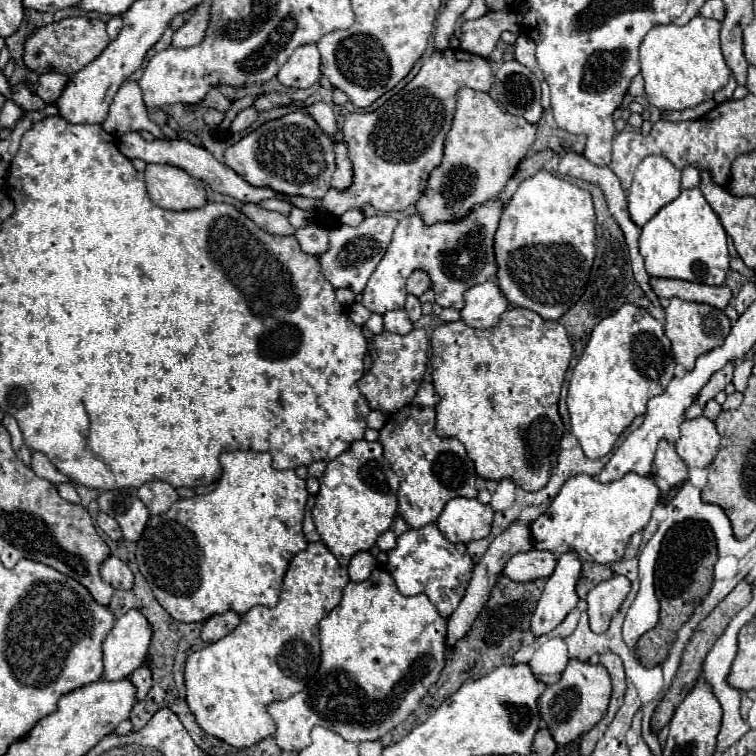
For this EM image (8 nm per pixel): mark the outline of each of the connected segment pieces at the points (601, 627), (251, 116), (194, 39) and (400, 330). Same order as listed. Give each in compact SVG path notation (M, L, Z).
M613 576L605 582L599 582L589 594L587 594L587 614L589 614L589 626L593 632L601 634L609 628L611 616L621 608L623 600L627 598L631 590L631 584L623 576Z
M245 108L241 110L235 120L229 126L229 132L243 132L247 126L251 126L251 122L257 118L257 110L255 108Z
M203 2L199 8L195 8L193 16L173 32L171 46L173 48L191 48L203 40L203 34L207 30L207 20L209 20L209 4Z
M391 310L383 316L385 320L385 330L387 332L397 332L397 334L409 334L413 330L413 324L407 316L405 310Z

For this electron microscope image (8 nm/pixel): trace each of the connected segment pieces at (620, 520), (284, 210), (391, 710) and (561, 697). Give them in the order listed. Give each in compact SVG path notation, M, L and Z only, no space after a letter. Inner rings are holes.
M577 474L569 478L559 494L549 502L547 510L529 526L533 548L549 550L557 556L565 552L575 552L581 562L611 564L623 558L625 544L631 534L641 532L651 512L659 500L659 488L655 486L655 476L643 478L637 474L627 474L611 484L601 484L599 480Z
M273 198L273 200L263 200L259 206L265 208L265 210L281 212L281 214L285 214L285 216L287 216L289 210L291 210L291 204L289 204L289 202L283 202L283 200L277 200L277 198Z
M377 568L365 582L349 582L345 588L343 588L343 598L339 602L339 606L335 610L331 610L331 614L327 618L321 620L319 624L319 630L321 630L321 666L319 666L319 672L317 672L317 680L315 684L307 686L305 690L301 690L299 694L287 698L287 700L281 700L281 702L273 702L271 706L267 706L269 714L273 716L275 724L277 724L277 732L275 732L275 740L277 740L277 746L287 750L287 752L299 752L303 750L305 746L309 746L309 732L313 726L325 726L329 730L333 730L335 734L343 736L345 740L349 742L365 742L365 740L379 740L383 734L391 732L397 724L401 724L415 708L417 704L421 702L421 698L427 694L429 686L435 684L435 680L439 678L439 672L443 670L445 666L445 632L447 632L447 620L443 620L439 614L437 614L437 608L431 604L431 600L425 596L425 594L417 594L417 596L401 596L393 578L383 570L383 568Z
M569 660L565 672L561 674L561 680L553 686L547 686L547 690L539 696L537 708L545 728L551 732L557 746L565 746L577 740L579 736L587 734L595 724L601 722L601 718L607 714L609 698L611 698L611 678L607 670L603 670L603 666Z

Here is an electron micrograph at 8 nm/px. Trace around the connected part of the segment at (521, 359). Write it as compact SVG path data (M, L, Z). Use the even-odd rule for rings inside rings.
M511 308L499 324L487 330L475 330L465 322L449 322L435 328L431 336L431 380L439 402L435 406L435 432L441 438L457 438L463 442L475 470L485 480L509 478L527 492L545 488L551 468L557 464L559 444L565 434L559 416L559 392L571 362L571 344L567 330L553 320L541 318L527 308Z

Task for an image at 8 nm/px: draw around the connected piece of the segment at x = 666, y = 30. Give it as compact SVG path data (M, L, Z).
M695 16L687 26L655 26L641 42L641 74L645 78L645 96L651 106L667 112L695 108L721 90L731 70L719 48L721 22Z

